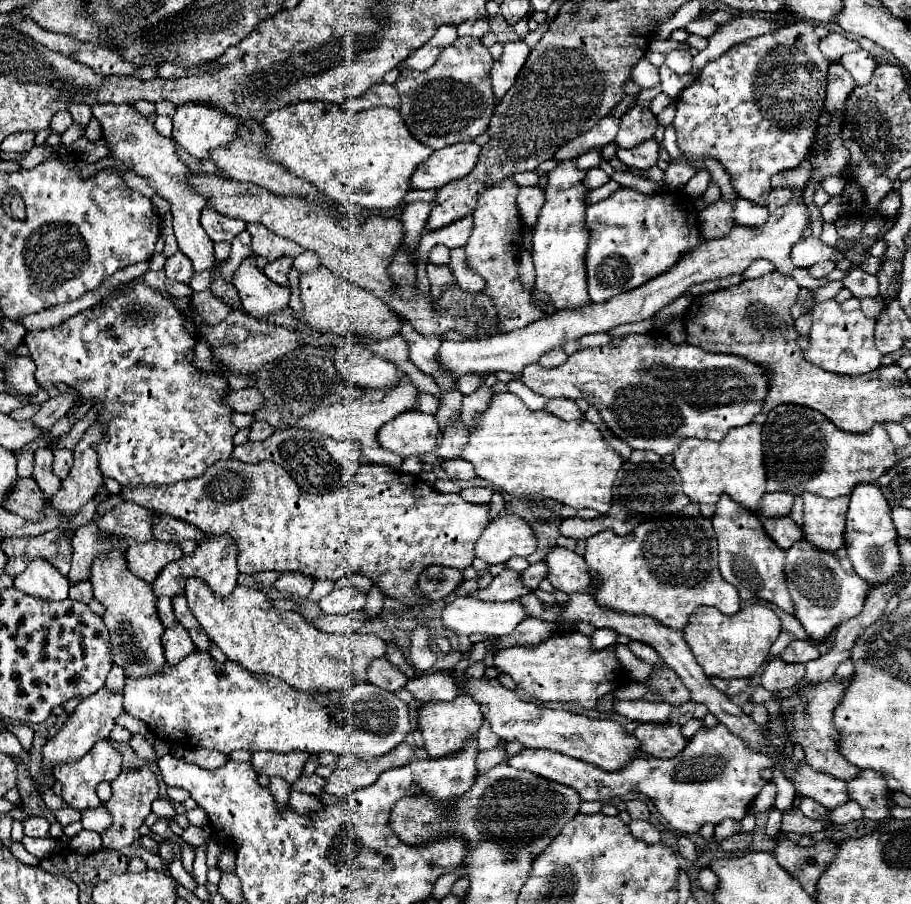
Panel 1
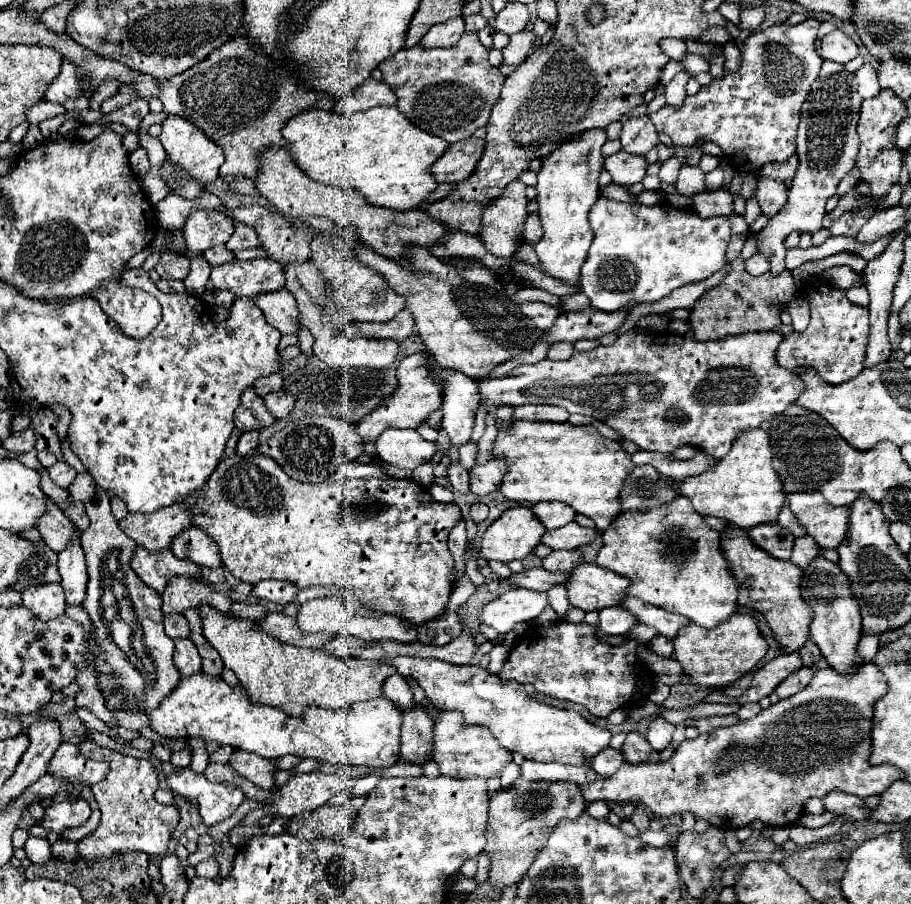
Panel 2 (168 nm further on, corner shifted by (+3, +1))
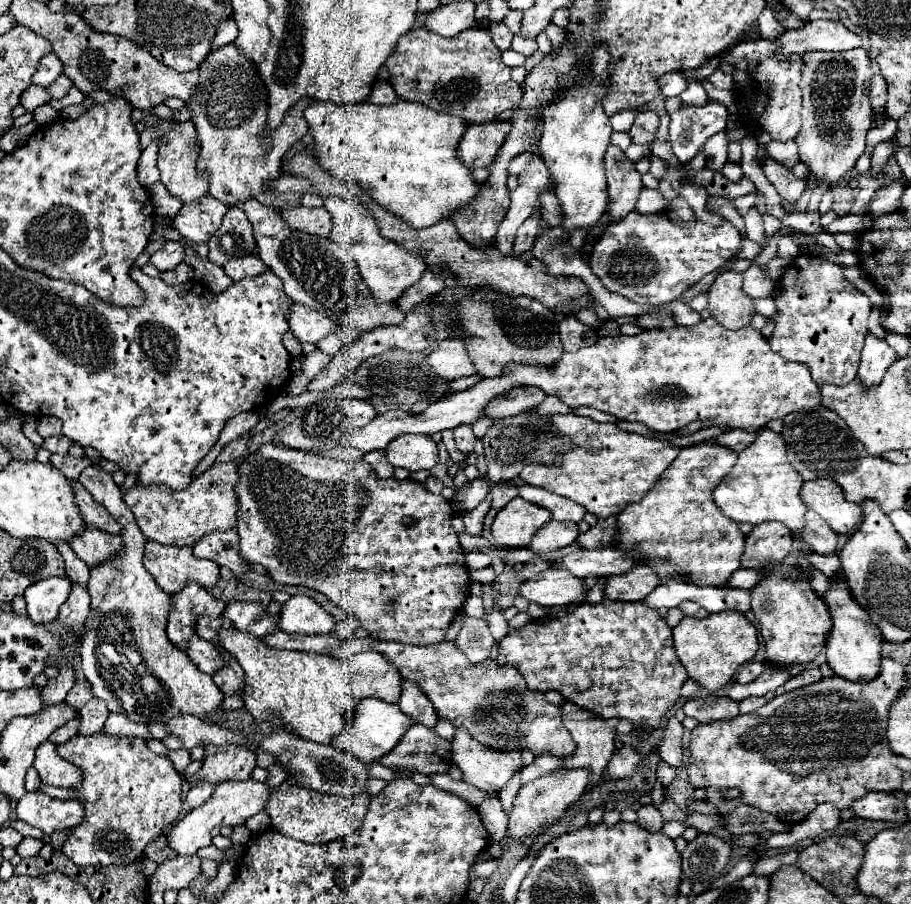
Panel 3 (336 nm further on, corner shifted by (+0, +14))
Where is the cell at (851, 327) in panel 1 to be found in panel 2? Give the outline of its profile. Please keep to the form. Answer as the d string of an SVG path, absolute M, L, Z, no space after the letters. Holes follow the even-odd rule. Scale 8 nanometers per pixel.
M818 282L806 288L804 298L810 306L810 324L804 332L786 334L776 350L776 362L788 370L812 368L828 384L840 384L858 376L864 366L862 358L866 352L866 334L868 318L866 308L852 304L846 298L846 290L836 288L828 282Z

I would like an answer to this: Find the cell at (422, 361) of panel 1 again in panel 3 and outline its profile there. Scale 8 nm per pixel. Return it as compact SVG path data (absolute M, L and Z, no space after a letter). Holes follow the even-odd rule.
M457 425L457 429L453 429L455 435L455 443L463 453L471 453L473 445L475 445L475 435L471 425Z

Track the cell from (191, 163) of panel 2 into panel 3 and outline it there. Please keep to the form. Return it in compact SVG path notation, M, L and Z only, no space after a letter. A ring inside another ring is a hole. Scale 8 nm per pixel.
M191 121L177 123L171 131L163 133L163 139L165 141L159 147L159 159L157 159L157 167L161 171L161 183L169 189L171 195L179 197L183 203L197 201L203 195L207 195L205 189L209 189L209 185L205 185L205 177L197 177L197 153L199 153L199 149L193 149L193 145L199 145L199 139L197 139L195 125Z

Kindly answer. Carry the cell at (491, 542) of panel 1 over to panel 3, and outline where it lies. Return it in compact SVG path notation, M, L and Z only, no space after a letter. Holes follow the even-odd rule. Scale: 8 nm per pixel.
M515 497L495 517L491 539L501 547L529 547L533 535L551 519L551 513L535 503Z

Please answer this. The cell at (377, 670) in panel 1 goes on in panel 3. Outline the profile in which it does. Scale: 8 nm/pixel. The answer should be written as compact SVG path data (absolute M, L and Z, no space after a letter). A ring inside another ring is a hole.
M403 679L403 685L401 685L401 697L399 697L399 703L401 711L405 715L409 715L411 719L427 725L427 727L435 727L437 723L437 715L435 715L435 709L433 705L429 705L429 699L421 693L421 689L417 689L417 685L413 685L411 681L405 681Z

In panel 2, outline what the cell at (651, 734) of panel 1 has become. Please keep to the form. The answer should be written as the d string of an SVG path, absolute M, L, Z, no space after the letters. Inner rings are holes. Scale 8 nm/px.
M632 732L632 734L626 736L626 742L622 744L620 752L622 752L624 760L630 762L630 764L642 764L646 760L648 762L658 762L660 760L660 754L652 752L646 738L640 736L638 732Z

